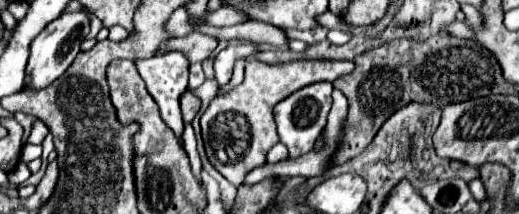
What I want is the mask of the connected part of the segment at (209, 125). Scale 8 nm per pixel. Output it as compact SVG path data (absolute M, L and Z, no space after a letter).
M248 59L244 81L226 95L216 97L202 115L202 139L210 163L232 185L240 187L252 169L266 165L266 153L278 143L276 123L272 117L274 105L306 85L316 81L336 81L338 77L348 75L352 69L352 61L296 59L270 65L258 59Z

